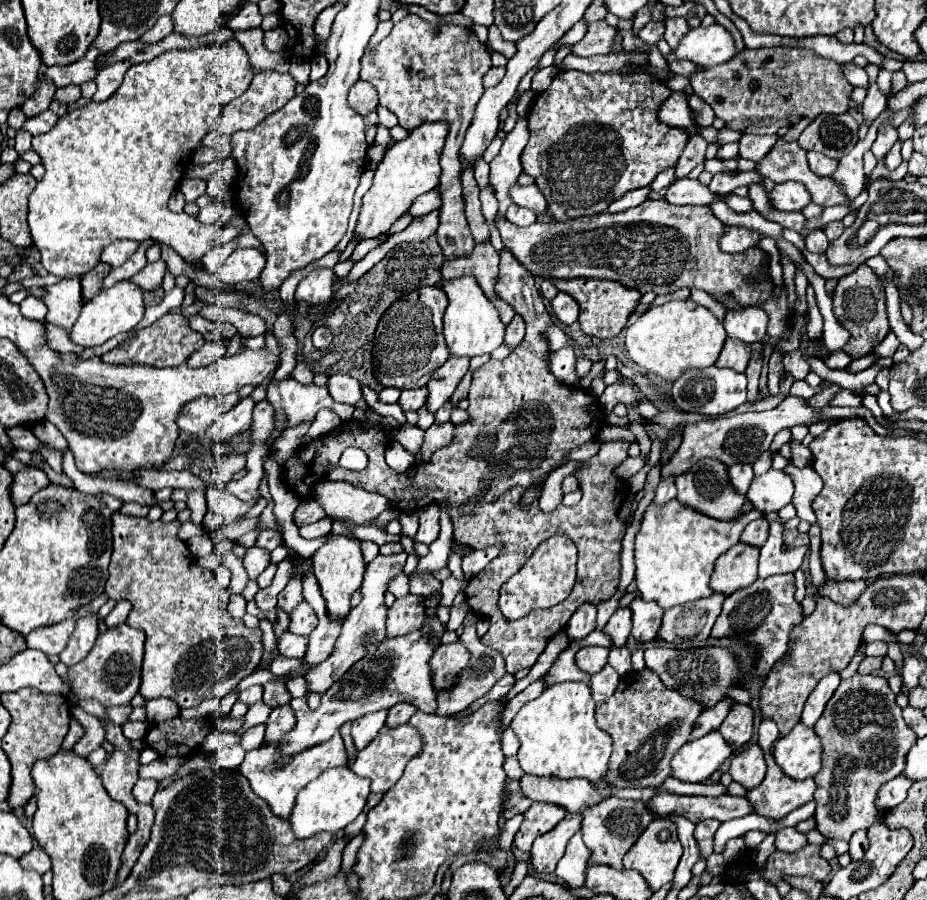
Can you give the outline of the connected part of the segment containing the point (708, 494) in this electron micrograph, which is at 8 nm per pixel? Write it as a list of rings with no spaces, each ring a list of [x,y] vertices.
[[[704,458],[700,462],[696,462],[690,470],[686,470],[684,474],[678,476],[676,480],[678,486],[678,500],[694,510],[700,510],[702,514],[708,514],[716,520],[736,520],[740,518],[742,506],[748,502],[748,498],[744,494],[738,494],[734,490],[734,486],[730,484],[728,478],[728,466],[720,460],[712,460],[712,458]]]

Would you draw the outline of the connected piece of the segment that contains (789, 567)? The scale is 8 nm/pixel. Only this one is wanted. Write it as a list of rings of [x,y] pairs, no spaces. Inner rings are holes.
[[[778,520],[770,522],[768,540],[760,548],[760,566],[758,572],[762,578],[772,574],[784,574],[784,572],[796,572],[804,558],[804,548],[794,550],[782,550],[782,524]]]

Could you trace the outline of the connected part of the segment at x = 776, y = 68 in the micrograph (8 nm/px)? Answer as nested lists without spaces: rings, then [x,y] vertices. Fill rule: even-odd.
[[[776,46],[776,48],[760,48],[760,50],[742,50],[736,58],[724,62],[724,64],[718,64],[718,66],[712,66],[712,68],[700,68],[696,72],[690,74],[690,84],[694,88],[694,92],[704,98],[712,110],[716,112],[716,118],[722,118],[726,122],[728,128],[740,132],[740,134],[776,134],[782,126],[794,126],[796,122],[800,122],[802,118],[816,118],[820,114],[844,114],[848,112],[848,102],[850,102],[850,94],[852,94],[852,84],[846,80],[842,68],[838,62],[830,60],[830,58],[822,58],[818,56],[816,52],[808,50],[808,48],[790,48],[790,46]]]

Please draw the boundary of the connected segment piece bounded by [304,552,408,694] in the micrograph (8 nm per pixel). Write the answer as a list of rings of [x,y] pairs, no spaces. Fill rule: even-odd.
[[[405,552],[392,555],[379,554],[368,564],[366,574],[364,574],[364,582],[362,582],[362,588],[360,588],[362,590],[362,602],[344,620],[342,632],[340,632],[340,636],[334,644],[332,654],[324,662],[320,662],[318,666],[314,666],[312,670],[308,670],[304,674],[306,684],[308,684],[308,694],[324,694],[338,678],[342,678],[350,670],[350,666],[354,666],[358,660],[362,660],[364,656],[374,654],[378,650],[378,646],[382,644],[382,640],[386,636],[384,624],[386,624],[388,612],[386,612],[386,604],[384,604],[384,594],[386,594],[386,588],[388,588],[388,580],[402,572],[407,556],[408,554]]]

